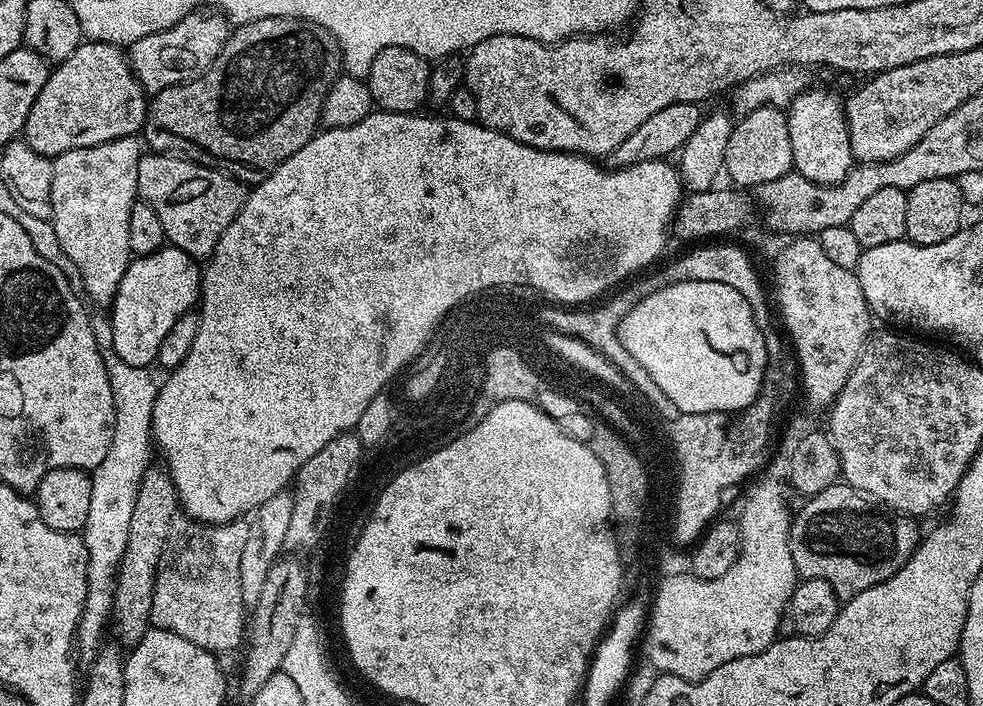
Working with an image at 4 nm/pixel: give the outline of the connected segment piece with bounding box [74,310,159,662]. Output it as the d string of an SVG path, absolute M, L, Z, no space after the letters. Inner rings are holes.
M91 311L88 321L99 353L102 354L107 377L110 379L110 390L113 391L114 397L115 426L109 453L90 474L92 484L89 513L86 516L86 526L80 532L88 556L87 594L79 625L76 627L74 646L79 659L84 662L90 662L99 652L104 640L102 636L104 632L106 634L111 619L113 590L116 588L115 576L122 554L126 550L135 499L138 498L142 478L152 464L150 454L152 455L153 404L159 388L157 380L152 378L148 368L130 366L118 357L117 351L114 350L111 317L105 311Z

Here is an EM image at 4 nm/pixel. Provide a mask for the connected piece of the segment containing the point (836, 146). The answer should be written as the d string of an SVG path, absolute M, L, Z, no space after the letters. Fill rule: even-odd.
M820 88L804 92L786 109L790 130L792 166L802 178L819 184L837 184L854 166L848 123L844 121L844 100L836 92Z

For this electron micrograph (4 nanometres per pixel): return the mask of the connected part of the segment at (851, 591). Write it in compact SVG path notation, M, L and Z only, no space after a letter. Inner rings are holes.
M843 482L831 484L817 496L807 497L804 505L792 518L790 530L790 554L794 558L797 577L805 580L822 578L830 582L836 599L843 602L862 594L862 590L870 590L870 586L878 586L886 582L894 574L898 574L900 567L905 564L916 550L918 535L916 536L917 521L913 517L905 516L903 512L893 512L870 496L851 488Z

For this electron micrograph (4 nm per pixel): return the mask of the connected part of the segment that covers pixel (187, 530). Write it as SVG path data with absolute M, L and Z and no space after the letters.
M177 518L162 550L154 582L154 600L150 606L151 627L170 630L202 650L223 654L232 652L246 640L246 605L242 602L242 586L238 578L238 562L246 546L247 519L231 520L225 524L203 524L200 520Z

